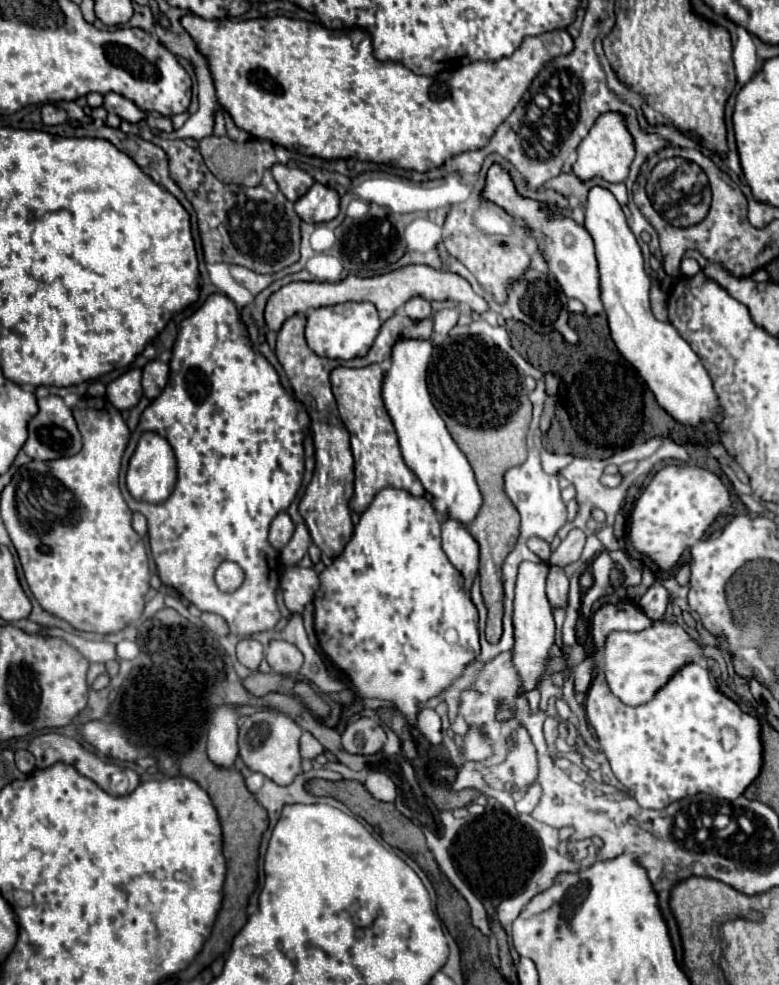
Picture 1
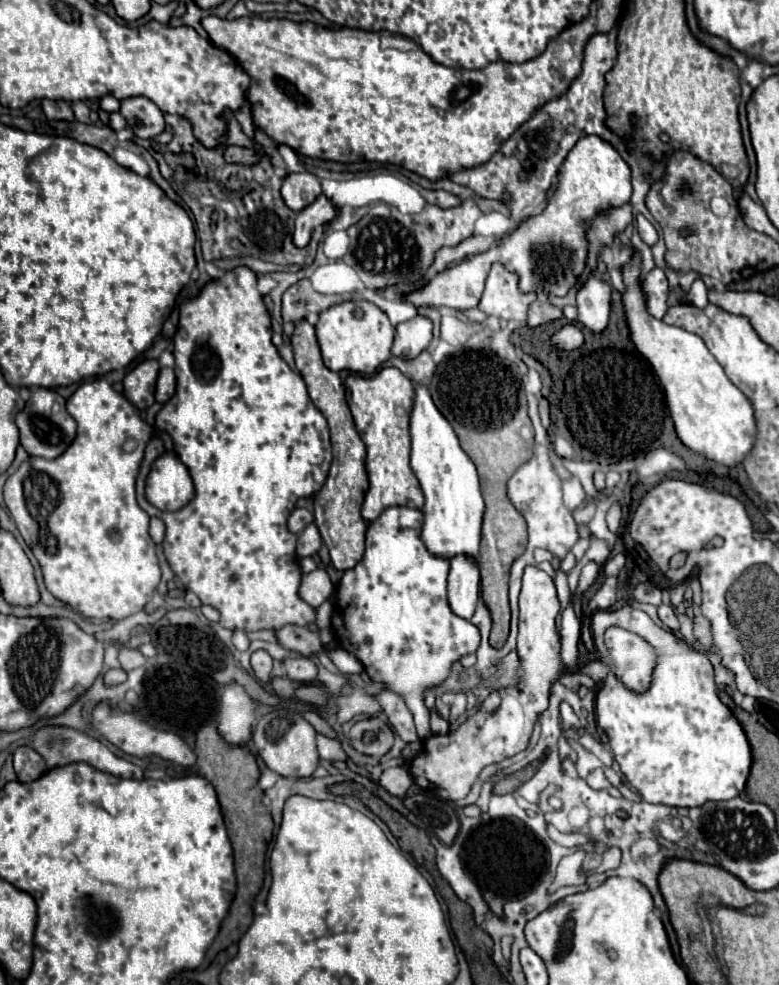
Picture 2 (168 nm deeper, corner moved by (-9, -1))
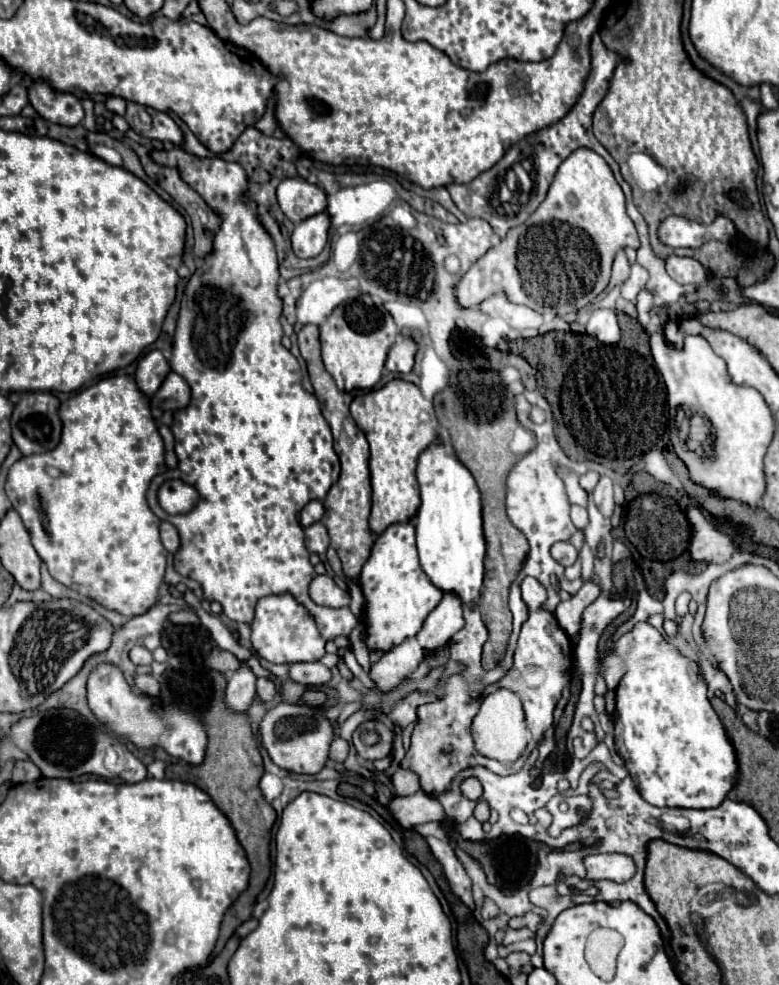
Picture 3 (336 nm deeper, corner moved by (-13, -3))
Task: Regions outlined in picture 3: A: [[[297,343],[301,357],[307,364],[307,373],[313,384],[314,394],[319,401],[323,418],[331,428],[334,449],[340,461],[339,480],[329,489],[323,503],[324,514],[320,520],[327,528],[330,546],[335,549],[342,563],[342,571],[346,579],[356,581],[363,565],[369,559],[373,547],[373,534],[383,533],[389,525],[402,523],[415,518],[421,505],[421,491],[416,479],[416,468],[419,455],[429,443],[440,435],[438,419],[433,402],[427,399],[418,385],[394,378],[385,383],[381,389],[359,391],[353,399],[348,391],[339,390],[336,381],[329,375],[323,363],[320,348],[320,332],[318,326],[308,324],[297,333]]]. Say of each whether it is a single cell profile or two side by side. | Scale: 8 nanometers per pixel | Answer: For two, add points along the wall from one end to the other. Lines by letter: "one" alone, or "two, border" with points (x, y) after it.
A: two, border (352, 398), (348, 412), (369, 445), (371, 510), (367, 521), (374, 532)

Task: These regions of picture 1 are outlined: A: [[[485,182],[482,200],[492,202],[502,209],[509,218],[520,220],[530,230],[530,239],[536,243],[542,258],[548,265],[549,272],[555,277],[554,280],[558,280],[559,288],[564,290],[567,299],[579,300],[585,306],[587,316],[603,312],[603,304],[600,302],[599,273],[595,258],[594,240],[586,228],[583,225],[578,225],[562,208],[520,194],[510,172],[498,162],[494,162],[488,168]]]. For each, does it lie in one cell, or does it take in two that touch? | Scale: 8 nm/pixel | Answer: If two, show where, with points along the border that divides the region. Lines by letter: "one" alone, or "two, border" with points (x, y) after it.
A: one

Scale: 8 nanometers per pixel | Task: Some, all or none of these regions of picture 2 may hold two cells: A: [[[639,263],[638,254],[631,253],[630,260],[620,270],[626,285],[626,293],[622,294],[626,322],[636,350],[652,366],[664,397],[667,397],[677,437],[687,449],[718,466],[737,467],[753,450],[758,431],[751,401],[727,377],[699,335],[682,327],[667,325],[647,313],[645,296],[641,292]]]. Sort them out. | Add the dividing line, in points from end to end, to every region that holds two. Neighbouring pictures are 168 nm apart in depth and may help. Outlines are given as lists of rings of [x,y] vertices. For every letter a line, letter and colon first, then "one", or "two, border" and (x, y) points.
A: one

